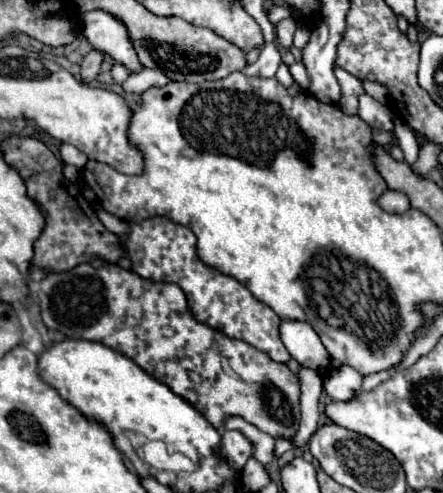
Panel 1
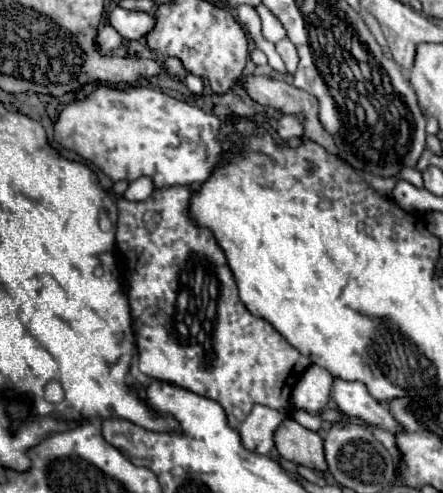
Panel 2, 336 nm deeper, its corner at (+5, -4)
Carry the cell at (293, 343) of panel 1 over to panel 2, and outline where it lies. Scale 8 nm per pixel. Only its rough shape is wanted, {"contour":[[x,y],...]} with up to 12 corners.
{"contour":[[335,378],[331,394],[341,414],[399,434],[389,406],[361,382]]}

